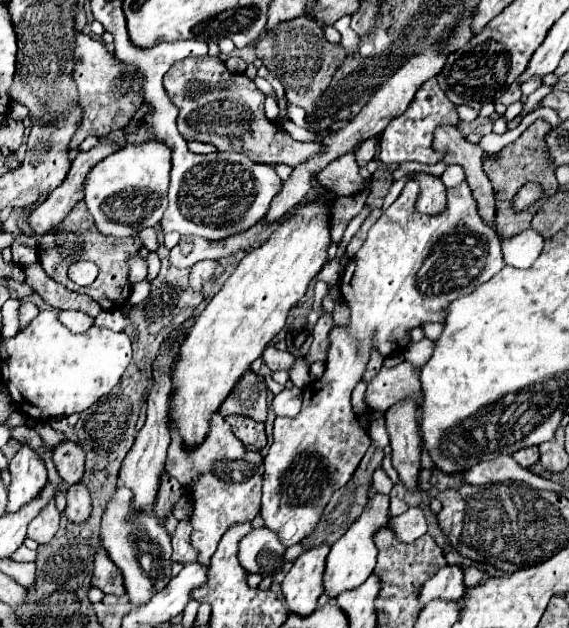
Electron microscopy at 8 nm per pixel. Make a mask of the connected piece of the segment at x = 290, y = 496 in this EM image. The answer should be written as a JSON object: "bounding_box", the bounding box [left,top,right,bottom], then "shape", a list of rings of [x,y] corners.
{"bounding_box":[260,181,504,547],"shape":[[[408,181],[400,197],[382,213],[382,217],[368,231],[368,239],[352,257],[352,263],[348,263],[340,279],[340,293],[350,307],[350,323],[346,327],[332,329],[326,371],[318,383],[312,383],[312,389],[304,389],[302,411],[292,419],[274,419],[274,443],[264,457],[266,469],[260,517],[270,531],[276,531],[280,543],[286,547],[296,545],[302,537],[306,537],[306,533],[314,529],[332,493],[350,481],[360,459],[370,447],[370,439],[366,437],[358,417],[352,411],[350,393],[364,375],[372,347],[380,347],[380,353],[384,357],[392,353],[402,353],[410,343],[408,331],[412,327],[420,327],[424,323],[444,323],[448,315],[448,305],[454,299],[472,293],[476,287],[486,283],[504,267],[500,241],[496,233],[482,223],[476,209],[476,201],[472,199],[472,193],[466,183],[448,189],[448,209],[438,217],[418,213],[416,197],[418,185],[416,181]]]}

